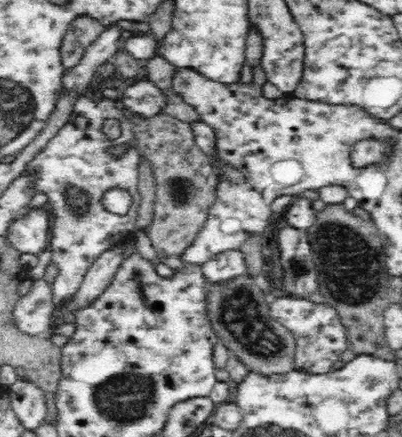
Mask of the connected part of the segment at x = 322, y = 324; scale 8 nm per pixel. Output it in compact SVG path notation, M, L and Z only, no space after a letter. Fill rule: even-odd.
M279 298L268 304L270 317L282 324L294 334L296 344L293 350L293 366L295 370L306 373L326 373L334 362L348 349L344 325L341 324L337 311L326 304L314 304L308 300L295 298Z

